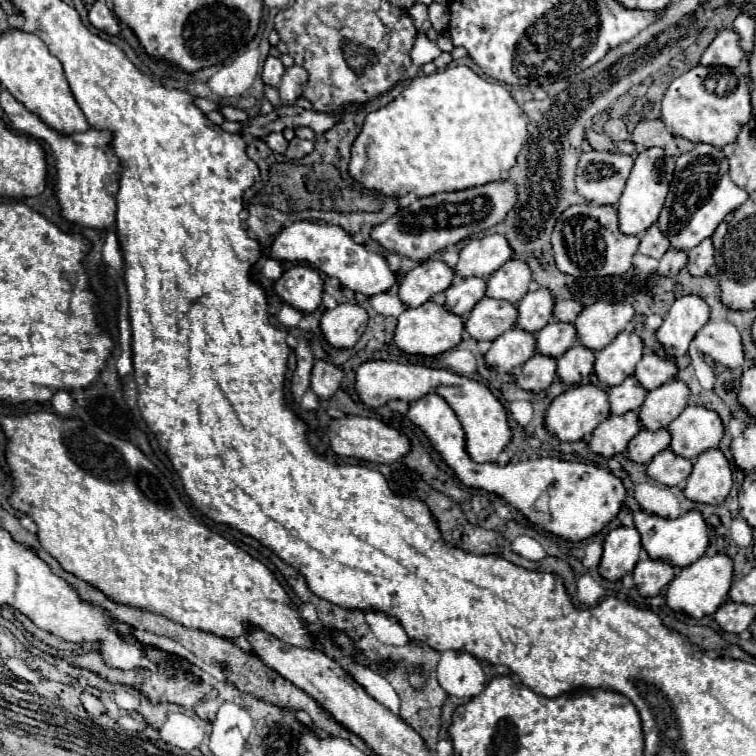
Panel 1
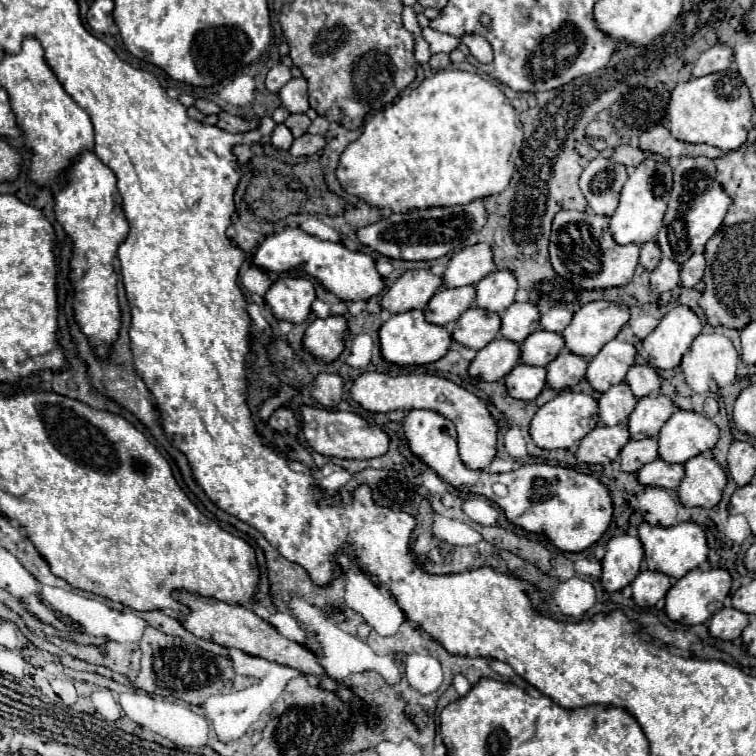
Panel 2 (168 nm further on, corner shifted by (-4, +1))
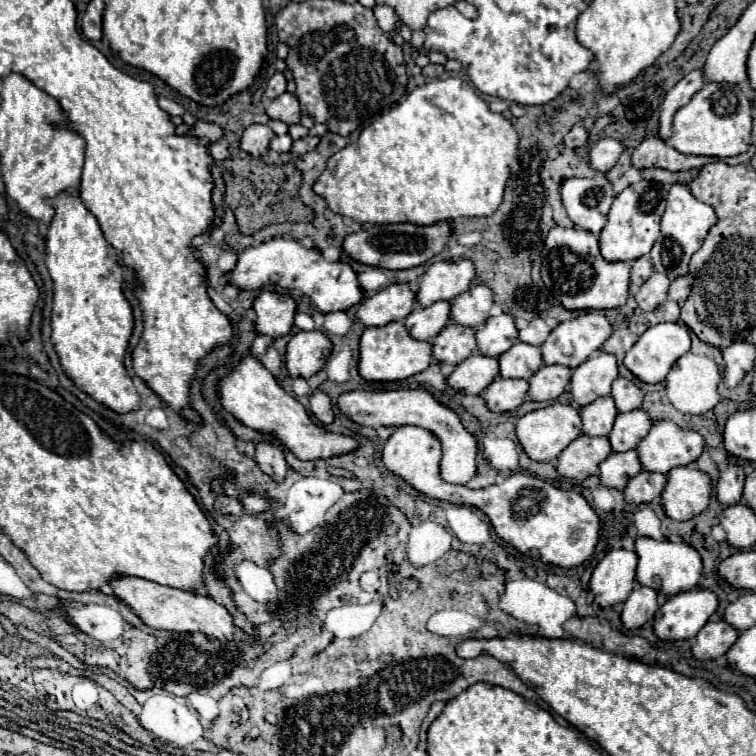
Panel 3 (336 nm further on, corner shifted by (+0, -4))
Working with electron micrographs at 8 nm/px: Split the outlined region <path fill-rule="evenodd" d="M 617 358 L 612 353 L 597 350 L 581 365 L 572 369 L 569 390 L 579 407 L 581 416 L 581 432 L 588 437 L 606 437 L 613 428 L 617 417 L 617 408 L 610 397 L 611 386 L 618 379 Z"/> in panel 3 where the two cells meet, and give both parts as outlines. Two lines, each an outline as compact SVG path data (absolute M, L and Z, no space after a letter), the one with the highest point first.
M597 350L584 363L572 369L569 390L579 408L590 405L590 403L593 403L599 397L611 394L613 381L619 377L617 365L615 355L606 351Z
M610 395L599 397L586 407L579 408L581 432L588 437L606 437L613 428L617 408Z

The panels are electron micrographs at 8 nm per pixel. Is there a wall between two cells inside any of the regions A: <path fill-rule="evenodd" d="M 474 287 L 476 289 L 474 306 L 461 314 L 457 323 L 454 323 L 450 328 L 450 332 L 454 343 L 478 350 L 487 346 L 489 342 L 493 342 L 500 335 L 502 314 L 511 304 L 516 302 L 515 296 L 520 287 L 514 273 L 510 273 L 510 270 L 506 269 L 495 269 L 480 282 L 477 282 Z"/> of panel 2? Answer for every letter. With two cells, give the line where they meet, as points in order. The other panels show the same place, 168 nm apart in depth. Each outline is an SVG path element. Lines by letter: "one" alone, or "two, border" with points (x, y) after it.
A: two, border (474, 305), (488, 310), (501, 315)

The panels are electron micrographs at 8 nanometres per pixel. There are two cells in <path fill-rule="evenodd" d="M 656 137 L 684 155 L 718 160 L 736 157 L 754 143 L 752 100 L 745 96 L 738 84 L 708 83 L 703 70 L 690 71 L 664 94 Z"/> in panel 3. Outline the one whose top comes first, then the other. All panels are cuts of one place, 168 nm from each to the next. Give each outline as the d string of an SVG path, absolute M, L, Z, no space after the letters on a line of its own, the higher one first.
M703 70L690 71L681 81L678 81L667 94L664 94L659 117L658 135L662 141L668 141L672 135L672 124L678 109L689 103L694 93L697 93L706 81Z
M706 82L689 103L678 109L672 124L672 135L666 141L684 155L698 155L718 160L745 153L754 143L752 136L752 100L734 83Z

